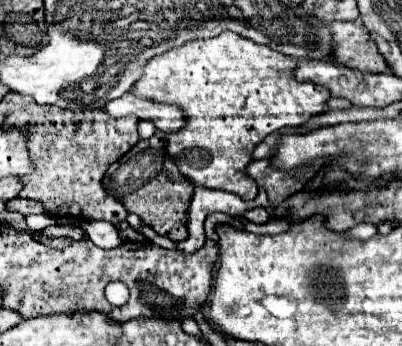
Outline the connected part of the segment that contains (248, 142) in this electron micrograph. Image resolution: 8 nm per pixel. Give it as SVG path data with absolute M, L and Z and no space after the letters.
M223 31L217 37L205 41L187 41L177 49L153 57L147 63L143 77L135 83L131 91L151 101L179 105L185 111L185 127L177 133L167 135L167 153L175 159L179 171L193 185L229 191L239 195L243 201L251 201L257 197L257 183L247 177L245 169L253 159L253 149L267 135L283 127L305 125L309 117L325 113L325 105L331 97L325 87L309 81L295 81L295 77L291 77L291 69L295 69L295 65L299 65L299 59L277 53L271 47L259 45L233 31Z

